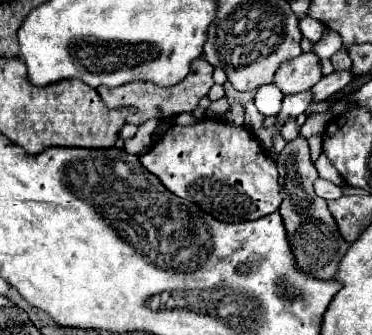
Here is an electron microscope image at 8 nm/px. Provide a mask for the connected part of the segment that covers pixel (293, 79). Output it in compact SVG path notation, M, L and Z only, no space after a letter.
M301 54L297 60L289 60L275 74L273 84L285 94L299 94L315 86L321 80L321 60L317 54Z

